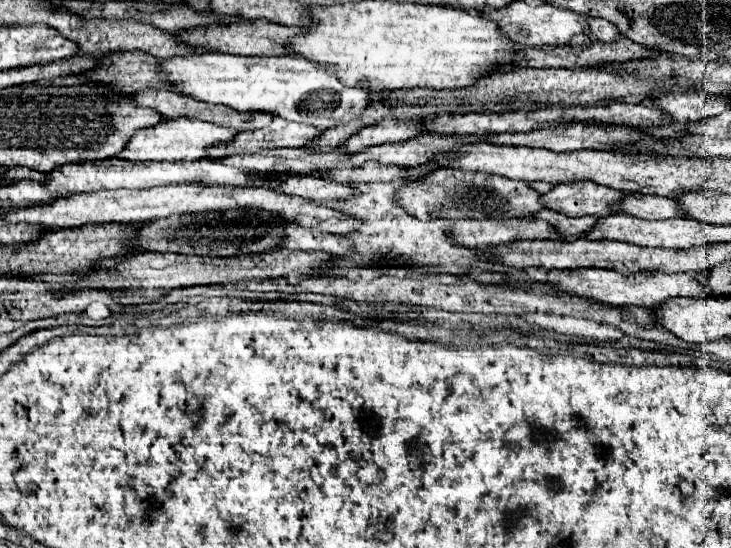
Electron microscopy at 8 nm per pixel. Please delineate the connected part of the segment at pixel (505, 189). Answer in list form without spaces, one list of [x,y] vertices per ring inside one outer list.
[[[438,168],[422,180],[402,186],[398,200],[412,216],[420,220],[432,218],[522,218],[534,216],[544,210],[540,192],[536,192],[526,180],[512,180],[506,176],[486,172],[462,172],[454,168]]]

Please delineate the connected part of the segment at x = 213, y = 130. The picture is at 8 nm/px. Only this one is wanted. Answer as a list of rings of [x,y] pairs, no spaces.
[[[176,118],[176,120],[160,122],[154,128],[138,130],[116,158],[140,160],[140,162],[146,162],[146,160],[156,160],[156,162],[162,162],[162,160],[168,160],[168,162],[172,162],[172,160],[202,160],[210,146],[220,144],[220,142],[230,142],[236,134],[238,134],[238,130],[228,128],[228,126],[202,122],[196,118]]]

